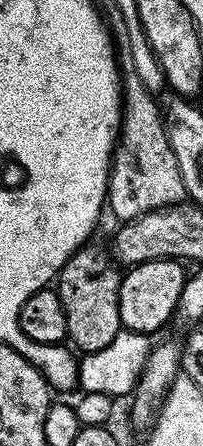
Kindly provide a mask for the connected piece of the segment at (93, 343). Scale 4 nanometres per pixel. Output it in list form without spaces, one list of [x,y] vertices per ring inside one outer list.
[[[80,248],[67,259],[62,270],[57,275],[57,293],[59,295],[59,305],[63,315],[63,325],[65,327],[66,337],[71,338],[71,342],[76,346],[76,351],[83,354],[92,354],[104,347],[105,343],[109,343],[116,338],[121,329],[119,325],[119,312],[117,307],[117,293],[119,279],[121,277],[120,271],[115,271],[114,265],[107,266],[108,259],[98,254],[95,250],[86,250],[87,248]]]

